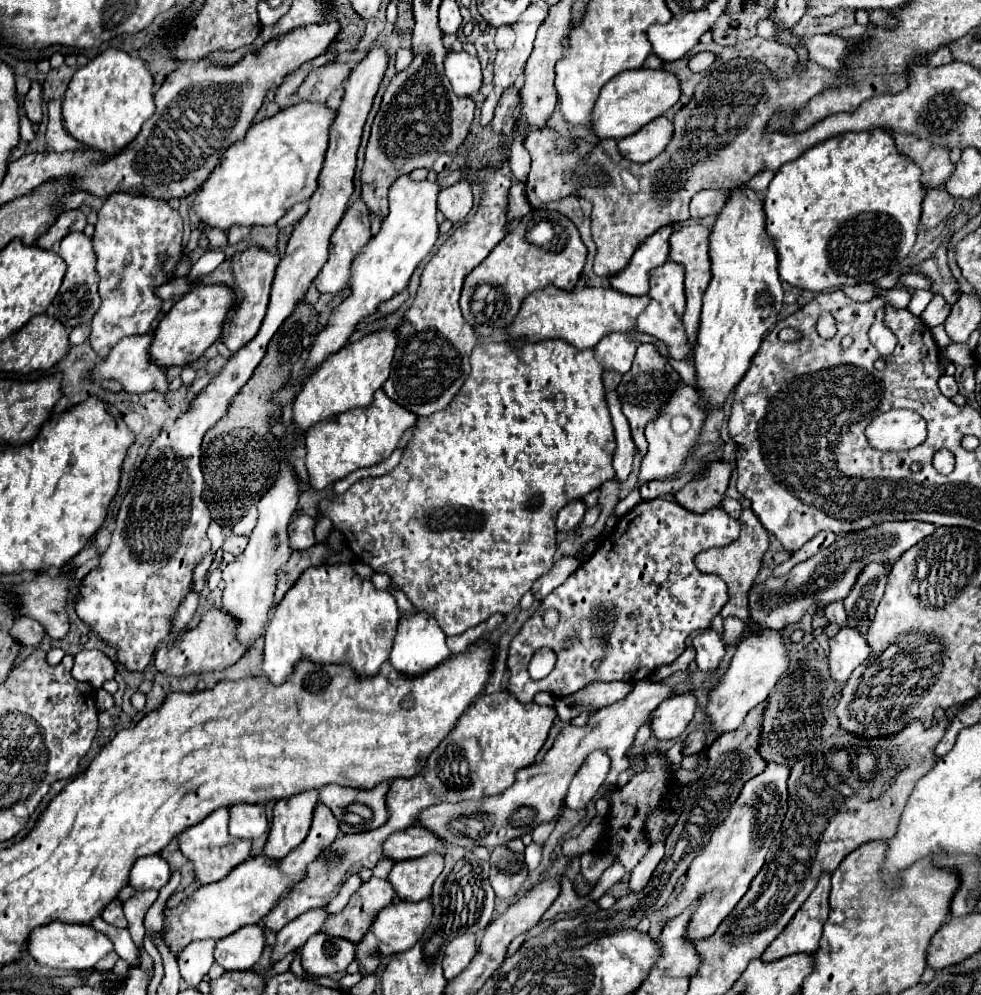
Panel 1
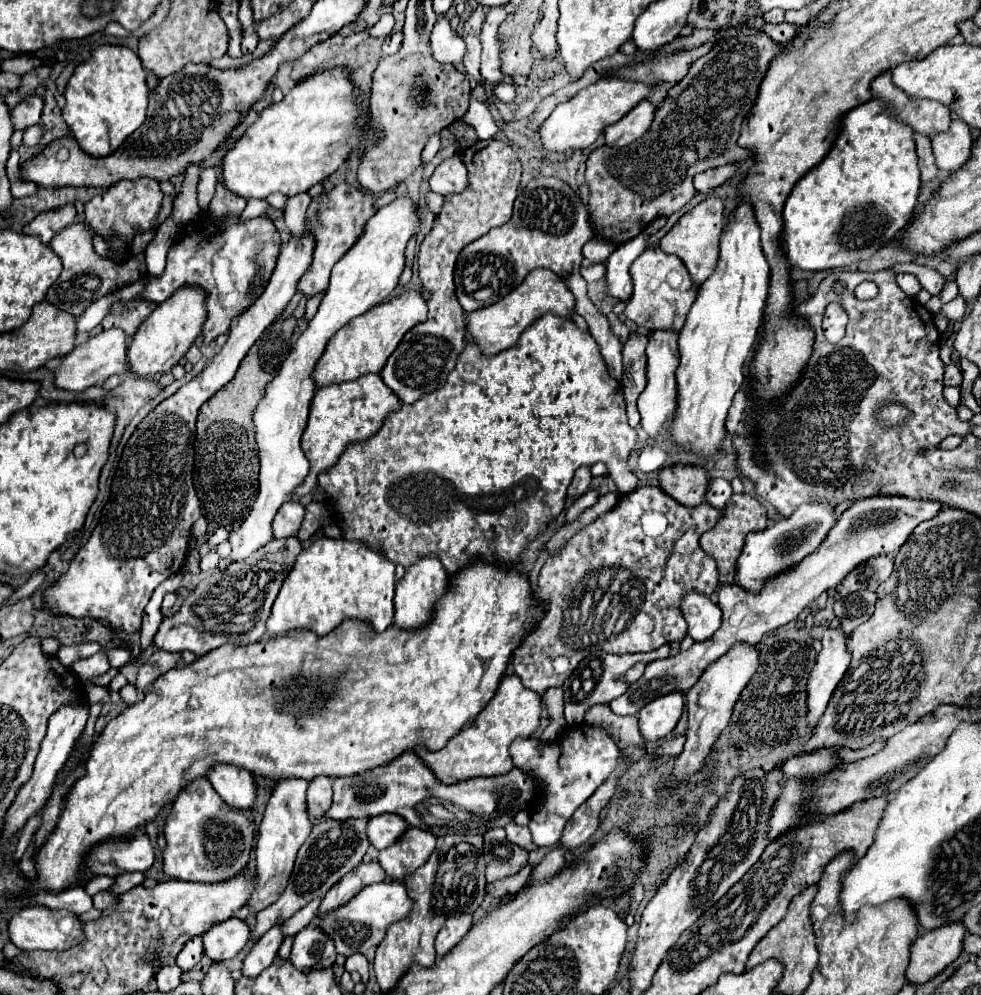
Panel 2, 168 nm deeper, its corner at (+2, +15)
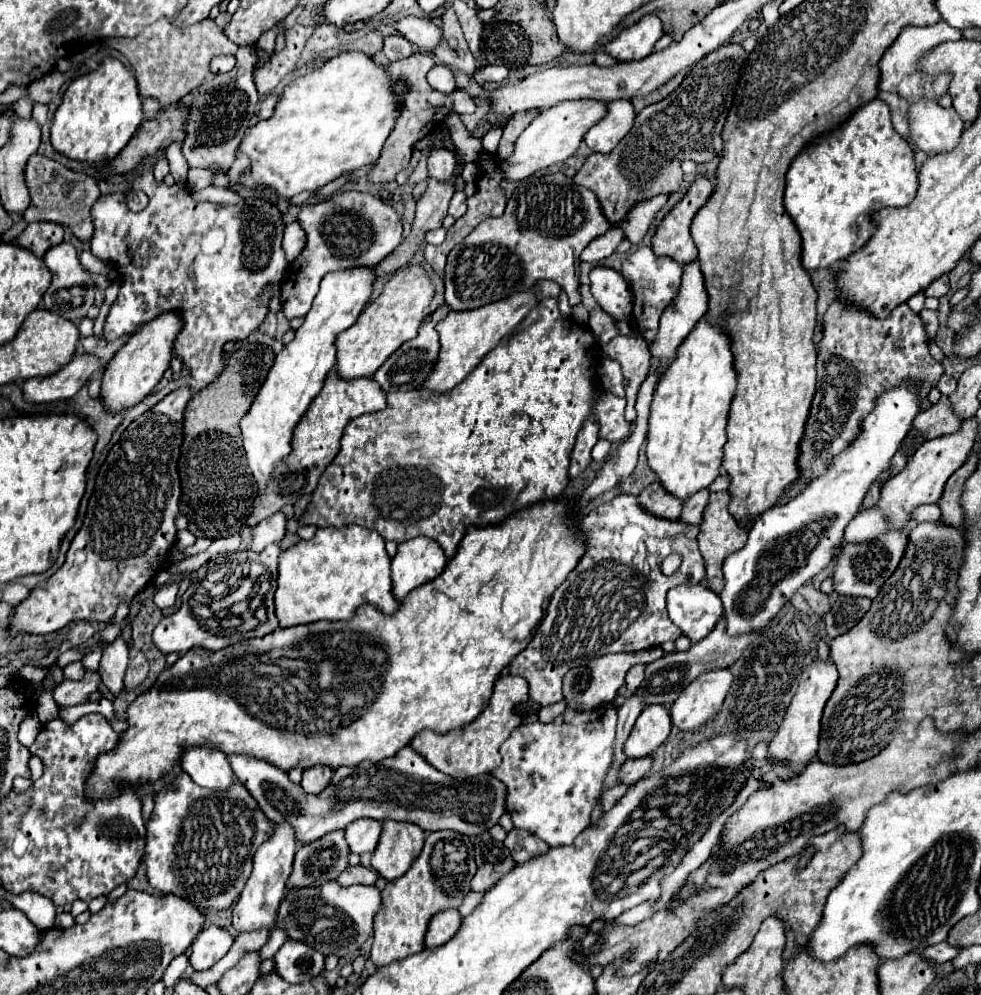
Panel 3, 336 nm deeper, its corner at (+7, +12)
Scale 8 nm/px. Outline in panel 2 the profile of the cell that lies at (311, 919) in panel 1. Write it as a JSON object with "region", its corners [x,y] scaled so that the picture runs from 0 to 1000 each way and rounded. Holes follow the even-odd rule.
{"region":[[[277,933],[275,937],[271,937],[271,941],[267,941],[267,945],[263,945],[261,951],[257,953],[257,957],[251,961],[251,965],[247,969],[247,981],[261,983],[265,977],[269,977],[281,963],[287,945],[290,945],[290,941],[287,941],[285,933]]]}

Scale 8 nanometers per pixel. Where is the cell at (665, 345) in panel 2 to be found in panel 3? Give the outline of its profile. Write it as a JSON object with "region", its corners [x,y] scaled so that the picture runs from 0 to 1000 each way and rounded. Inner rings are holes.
{"region":[[[706,262],[706,264],[698,266],[696,284],[694,284],[692,296],[688,298],[688,305],[684,305],[680,313],[676,313],[674,325],[672,325],[672,335],[670,335],[668,343],[666,343],[664,349],[662,349],[662,355],[664,355],[664,359],[666,359],[666,363],[670,365],[672,371],[688,361],[688,353],[690,353],[690,349],[694,347],[694,343],[702,337],[702,333],[706,331],[706,327],[721,315],[721,305],[723,305],[723,296],[721,296],[721,292],[719,292],[717,274],[715,274],[715,270],[713,270],[713,264]]]}

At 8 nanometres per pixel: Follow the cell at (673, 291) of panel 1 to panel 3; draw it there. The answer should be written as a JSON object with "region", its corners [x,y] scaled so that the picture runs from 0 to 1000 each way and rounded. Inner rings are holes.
{"region":[[[651,248],[649,252],[641,254],[641,258],[635,262],[633,276],[639,278],[641,288],[645,292],[645,327],[647,327],[647,333],[664,345],[670,337],[674,315],[682,309],[682,305],[686,305],[686,301],[692,294],[696,268],[690,262],[686,262],[684,258],[670,258],[664,248]]]}

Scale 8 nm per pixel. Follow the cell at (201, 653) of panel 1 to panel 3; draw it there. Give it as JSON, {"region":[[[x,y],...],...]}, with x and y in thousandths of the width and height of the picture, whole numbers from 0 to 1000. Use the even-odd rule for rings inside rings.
{"region":[[[274,548],[266,556],[260,556],[256,552],[244,554],[244,556],[225,556],[203,570],[201,578],[197,578],[193,592],[185,600],[185,610],[172,620],[166,620],[164,626],[156,634],[156,646],[158,650],[172,658],[176,654],[191,656],[199,648],[209,650],[213,654],[223,654],[233,648],[246,646],[256,640],[270,640],[276,634],[282,632],[282,620],[278,610],[278,596],[282,592],[282,568],[284,568],[286,550]],[[248,582],[258,582],[258,592],[252,600],[252,614],[246,618],[238,618],[235,610],[231,612],[219,612],[219,606],[213,600],[213,592],[223,584],[233,588],[235,594],[240,594],[240,588],[246,588]]]}

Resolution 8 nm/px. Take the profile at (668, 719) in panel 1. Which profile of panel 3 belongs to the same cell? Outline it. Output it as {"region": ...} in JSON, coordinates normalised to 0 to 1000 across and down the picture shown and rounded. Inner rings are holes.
{"region":[[[660,709],[637,747],[639,761],[664,759],[684,737],[684,719],[678,709]]]}

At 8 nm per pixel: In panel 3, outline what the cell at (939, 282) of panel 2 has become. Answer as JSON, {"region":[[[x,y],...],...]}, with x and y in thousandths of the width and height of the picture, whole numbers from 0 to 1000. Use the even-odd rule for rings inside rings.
{"region":[[[961,276],[961,278],[953,280],[953,282],[943,290],[943,296],[945,296],[945,298],[961,298],[965,292],[967,292],[967,280],[965,280],[965,276]]]}

